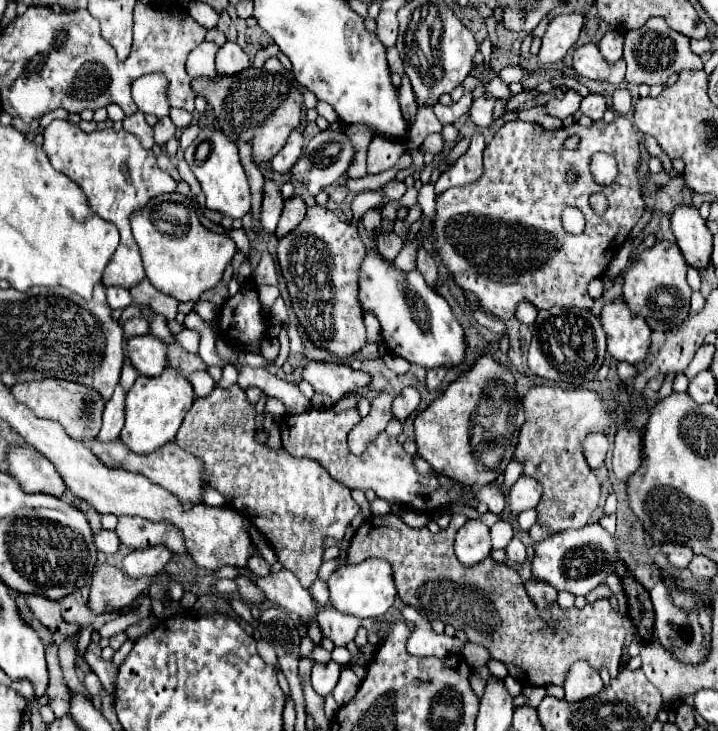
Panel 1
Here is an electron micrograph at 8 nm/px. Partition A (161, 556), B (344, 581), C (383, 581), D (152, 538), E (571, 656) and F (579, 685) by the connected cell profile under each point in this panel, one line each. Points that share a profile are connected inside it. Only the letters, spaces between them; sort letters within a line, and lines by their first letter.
A
B C
D
E
F

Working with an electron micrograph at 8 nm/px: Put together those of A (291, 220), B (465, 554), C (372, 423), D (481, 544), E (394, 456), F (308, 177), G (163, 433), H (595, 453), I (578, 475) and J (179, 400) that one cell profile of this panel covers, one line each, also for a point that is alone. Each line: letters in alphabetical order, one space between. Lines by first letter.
A
B D
C
E
F
G J
H
I

